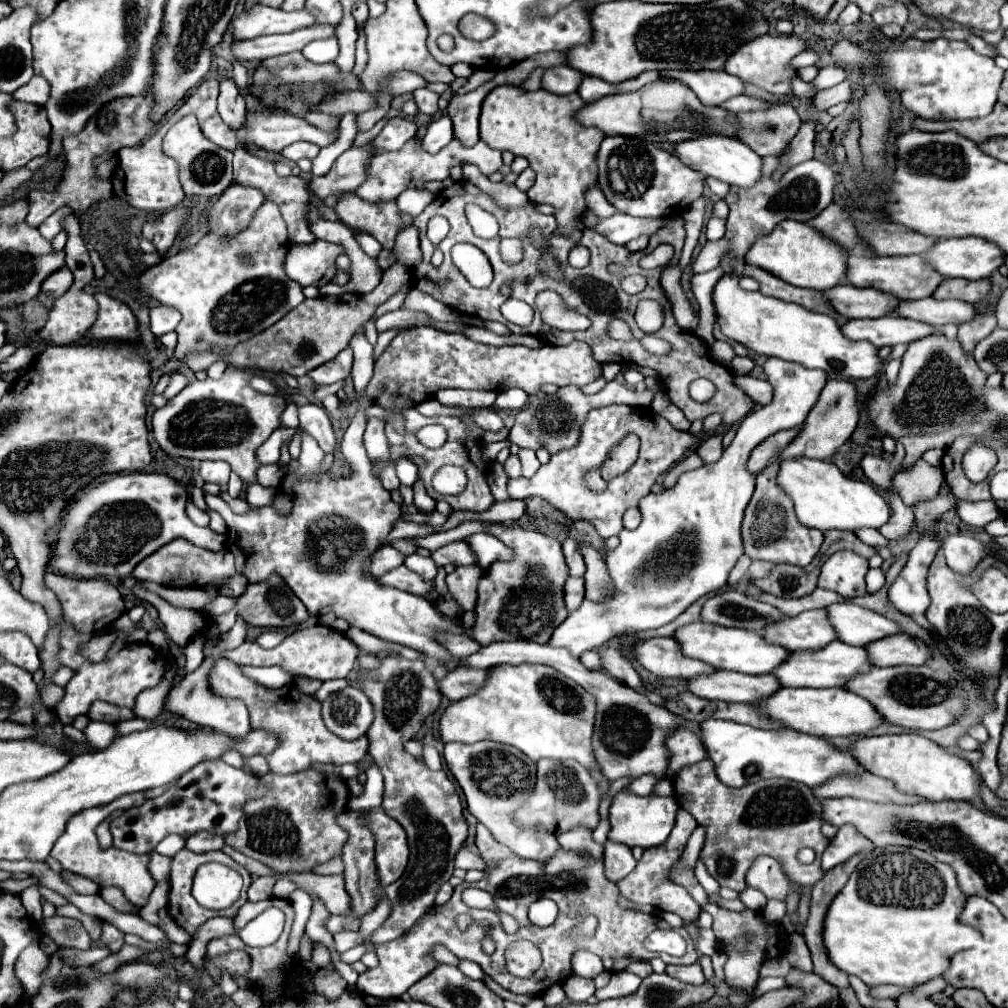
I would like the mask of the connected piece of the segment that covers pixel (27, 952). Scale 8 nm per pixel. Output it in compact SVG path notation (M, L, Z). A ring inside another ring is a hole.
M37 940L31 946L27 946L17 958L15 974L21 980L21 984L25 986L25 990L29 992L29 996L33 996L37 992L37 988L41 986L41 972L47 966L47 960L49 960L49 956L43 954Z

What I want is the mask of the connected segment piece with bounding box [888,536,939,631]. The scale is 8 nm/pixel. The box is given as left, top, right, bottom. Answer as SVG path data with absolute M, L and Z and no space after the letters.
M933 536L921 538L909 554L909 560L888 588L888 599L891 604L903 612L913 616L920 627L932 631L932 626L925 618L925 610L930 604L926 589L927 570L939 550L939 542Z

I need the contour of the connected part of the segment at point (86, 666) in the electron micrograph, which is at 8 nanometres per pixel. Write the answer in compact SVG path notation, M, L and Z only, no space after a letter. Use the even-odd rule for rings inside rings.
M61 620L61 650L59 650L59 662L63 666L69 666L75 670L75 676L69 680L69 684L65 686L65 696L63 700L57 704L55 714L63 724L71 724L75 716L85 714L89 710L89 706L95 700L103 700L115 706L127 706L133 708L135 706L135 698L139 692L143 692L145 688L151 688L159 682L163 670L165 670L165 658L159 654L159 650L155 650L149 644L129 644L125 648L119 650L117 656L113 656L107 662L99 662L93 664L89 660L85 660L79 654L79 646L85 644L91 636L87 634L79 634L73 630L73 626L69 626L65 620Z

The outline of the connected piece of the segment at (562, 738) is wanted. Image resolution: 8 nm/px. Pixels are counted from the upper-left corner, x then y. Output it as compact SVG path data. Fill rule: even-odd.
M519 664L519 666L493 666L485 684L473 694L459 702L451 702L439 722L441 742L479 742L493 740L515 746L535 762L541 758L571 758L581 762L585 768L599 768L593 758L591 734L593 734L593 696L577 686L571 678L543 664Z

